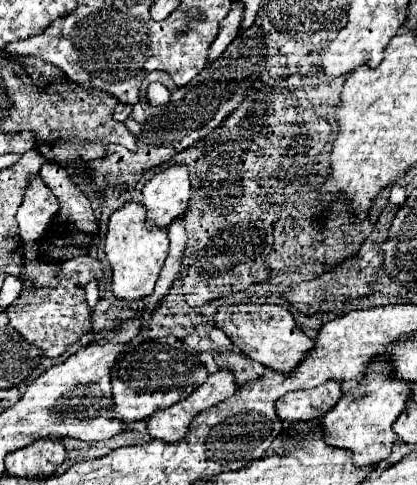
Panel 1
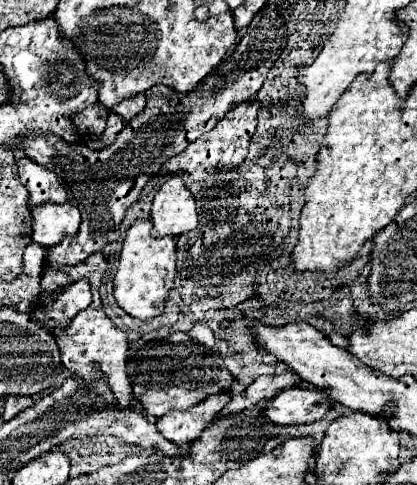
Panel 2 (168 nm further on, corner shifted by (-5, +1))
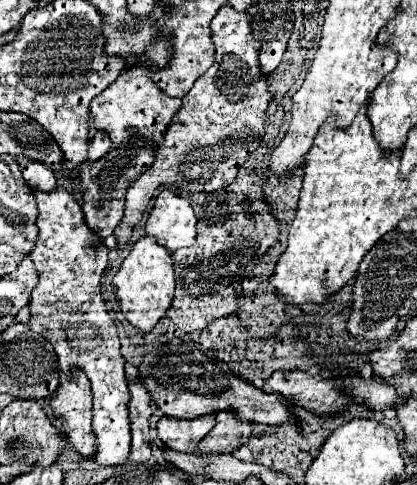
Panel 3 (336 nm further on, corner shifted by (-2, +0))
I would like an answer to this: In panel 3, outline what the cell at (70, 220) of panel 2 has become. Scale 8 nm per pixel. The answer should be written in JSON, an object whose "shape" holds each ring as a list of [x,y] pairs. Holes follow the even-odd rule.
{"shape":[[[57,186],[53,192],[43,192],[35,190],[33,192],[37,206],[39,206],[39,218],[37,218],[37,228],[39,228],[39,238],[37,246],[31,252],[31,258],[35,264],[41,264],[39,272],[39,284],[31,294],[31,322],[29,326],[35,332],[41,332],[41,336],[53,344],[61,372],[69,378],[71,376],[71,366],[79,366],[91,380],[93,388],[93,432],[97,436],[97,456],[95,462],[99,466],[119,466],[127,462],[129,450],[131,450],[131,436],[129,436],[129,390],[125,388],[125,360],[119,350],[119,336],[117,336],[117,326],[113,324],[109,312],[105,310],[105,302],[101,298],[99,290],[99,280],[97,276],[103,274],[107,268],[107,254],[109,248],[105,242],[85,224],[83,210],[79,202],[73,198],[73,194]]]}

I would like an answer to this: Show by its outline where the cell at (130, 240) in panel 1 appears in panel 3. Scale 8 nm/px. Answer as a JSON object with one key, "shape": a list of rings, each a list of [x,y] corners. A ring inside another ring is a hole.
{"shape":[[[151,236],[141,238],[131,254],[123,260],[119,272],[113,278],[113,286],[115,286],[115,294],[117,294],[117,302],[121,312],[125,314],[125,318],[141,332],[151,332],[155,328],[155,324],[165,316],[165,312],[171,306],[173,294],[175,294],[175,276],[173,276],[173,258],[169,252],[165,252],[165,248],[161,248],[157,244],[157,240],[153,240]]]}

